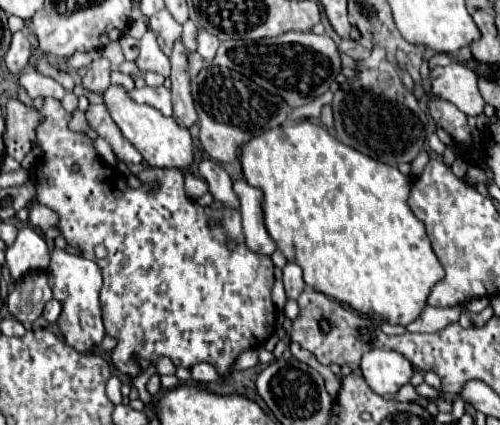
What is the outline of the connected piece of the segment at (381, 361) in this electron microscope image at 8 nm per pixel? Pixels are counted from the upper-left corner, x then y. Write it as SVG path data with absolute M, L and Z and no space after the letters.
M371 350L361 358L361 372L373 392L393 398L401 386L409 384L413 366L395 350Z

